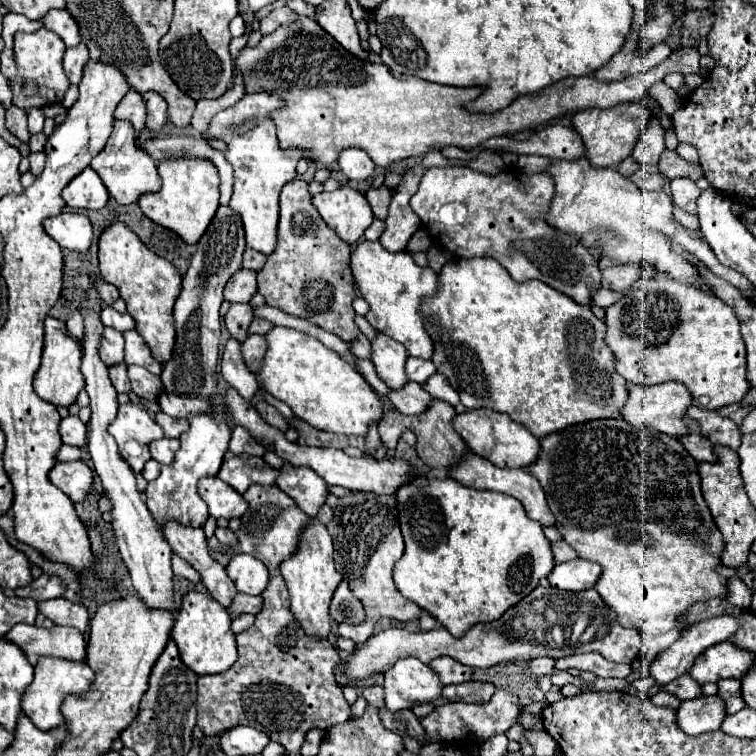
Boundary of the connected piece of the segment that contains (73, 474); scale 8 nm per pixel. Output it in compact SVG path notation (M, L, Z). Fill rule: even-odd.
M82 460L76 462L58 462L50 470L50 482L58 486L72 502L82 502L92 488L92 472Z

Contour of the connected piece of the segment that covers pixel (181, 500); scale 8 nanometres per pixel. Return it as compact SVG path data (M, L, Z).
M214 406L212 410L214 410L212 418L204 414L190 418L190 430L180 436L182 444L180 444L180 450L176 452L172 466L160 466L158 478L148 482L148 488L144 492L146 506L152 518L156 520L158 530L162 530L168 520L176 520L176 522L182 522L184 526L194 526L194 528L204 526L204 522L208 520L208 506L198 496L196 484L200 478L218 474L222 466L222 458L230 442L230 426L226 424L224 416Z

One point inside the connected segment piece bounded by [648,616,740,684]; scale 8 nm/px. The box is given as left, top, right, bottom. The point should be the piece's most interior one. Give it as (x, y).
(679, 658)

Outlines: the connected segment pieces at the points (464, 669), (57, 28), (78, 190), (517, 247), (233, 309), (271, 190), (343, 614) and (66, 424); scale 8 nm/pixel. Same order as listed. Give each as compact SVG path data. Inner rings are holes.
M440 656L436 658L434 662L428 664L442 680L442 684L462 684L462 682L468 682L472 680L472 670L470 666L464 666L448 656Z
M50 10L44 18L42 18L44 28L56 32L66 46L78 46L80 44L80 32L78 32L78 24L74 22L74 18L66 12L66 10Z
M88 166L82 170L62 192L62 198L70 208L84 208L84 210L100 210L108 202L108 190L100 176Z
M446 166L424 172L418 192L410 198L410 206L420 216L426 230L434 234L438 242L444 242L446 250L452 254L462 254L462 258L494 258L516 282L542 280L574 298L578 304L590 304L592 284L594 288L600 286L598 256L584 248L574 236L546 224L544 212L548 210L552 196L554 182L548 174L528 176L500 172L488 176L474 172L468 166Z
M240 302L240 304L232 304L232 306L230 306L230 310L228 310L226 318L224 318L224 324L226 324L228 332L230 332L236 340L244 342L244 338L248 336L246 330L248 330L248 326L250 326L252 320L254 320L254 310L252 310L252 306Z
M248 92L242 96L242 100L238 100L234 106L218 112L212 122L208 124L208 138L216 138L222 140L226 144L224 156L228 158L228 162L234 166L234 192L232 192L232 200L230 200L230 208L240 214L242 222L244 222L244 230L246 230L246 244L252 246L258 252L270 254L276 248L276 226L278 226L278 194L282 190L282 186L286 182L292 182L296 178L296 164L300 158L306 158L308 162L312 162L310 158L310 150L304 148L282 148L278 144L276 138L276 126L270 120L270 112L284 108L284 100L280 96L274 96L270 92ZM254 120L254 128L250 130L242 130L244 122Z
M342 580L340 586L334 592L334 598L332 598L332 604L330 604L330 616L336 622L350 622L350 624L358 624L358 622L364 620L362 604L350 592L346 580Z
M66 416L60 422L60 436L64 444L82 446L86 444L86 424L78 416Z

